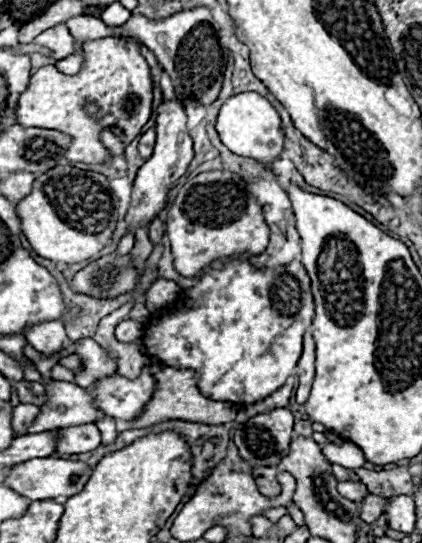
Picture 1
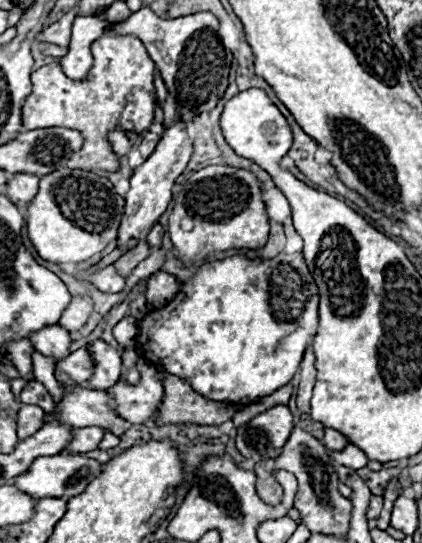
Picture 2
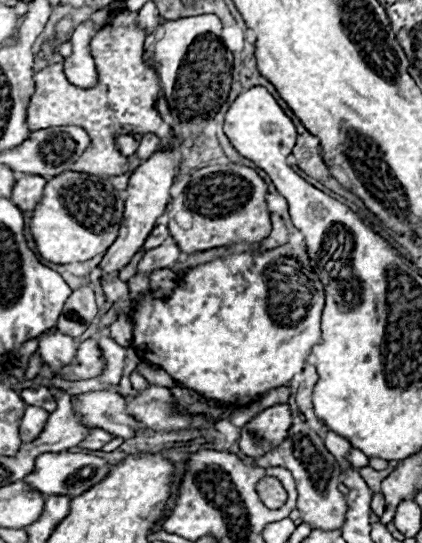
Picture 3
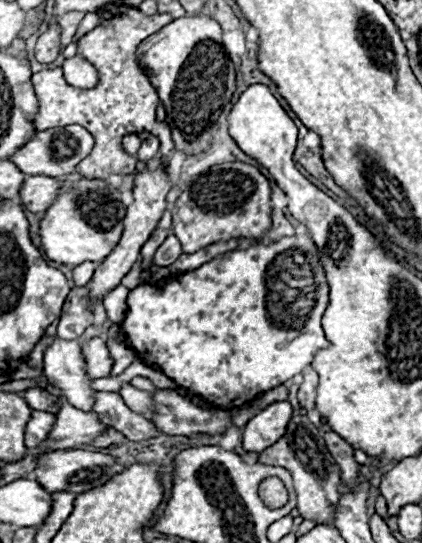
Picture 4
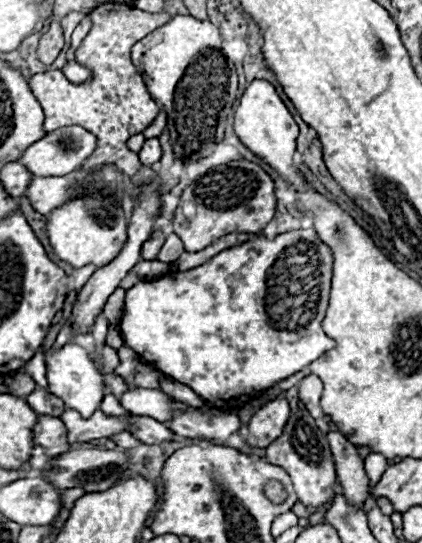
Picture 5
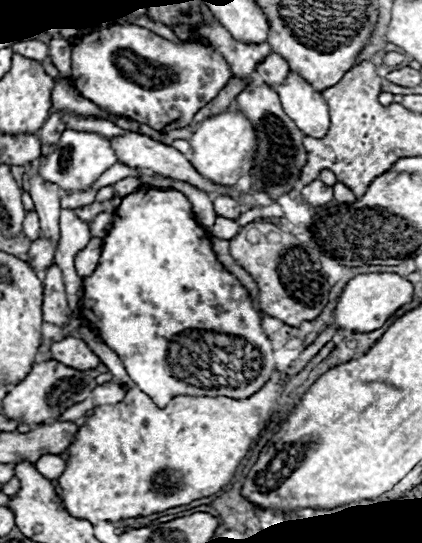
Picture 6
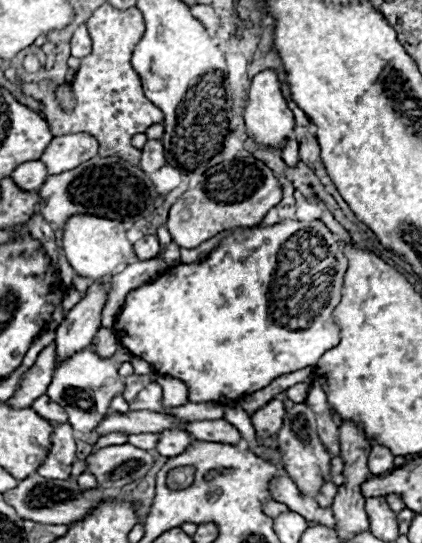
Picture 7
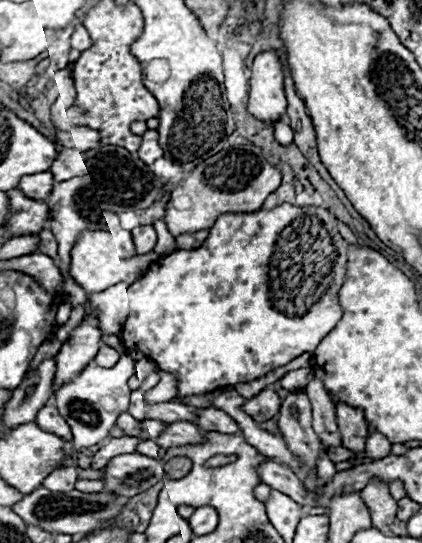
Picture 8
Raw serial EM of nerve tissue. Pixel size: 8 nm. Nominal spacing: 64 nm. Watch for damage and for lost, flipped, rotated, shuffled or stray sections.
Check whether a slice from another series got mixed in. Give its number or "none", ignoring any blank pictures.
none

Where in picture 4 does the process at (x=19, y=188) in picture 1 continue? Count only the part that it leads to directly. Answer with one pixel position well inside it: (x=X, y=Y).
(x=37, y=193)

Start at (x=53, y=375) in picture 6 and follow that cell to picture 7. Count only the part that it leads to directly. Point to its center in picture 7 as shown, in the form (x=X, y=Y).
(x=306, y=461)

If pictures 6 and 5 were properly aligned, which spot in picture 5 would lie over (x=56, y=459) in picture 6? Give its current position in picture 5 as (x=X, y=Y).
(x=370, y=455)

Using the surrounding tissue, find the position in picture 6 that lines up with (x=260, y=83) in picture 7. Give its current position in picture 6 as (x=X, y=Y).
(x=405, y=288)

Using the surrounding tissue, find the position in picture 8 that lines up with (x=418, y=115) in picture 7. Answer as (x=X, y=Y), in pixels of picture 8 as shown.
(x=415, y=104)

